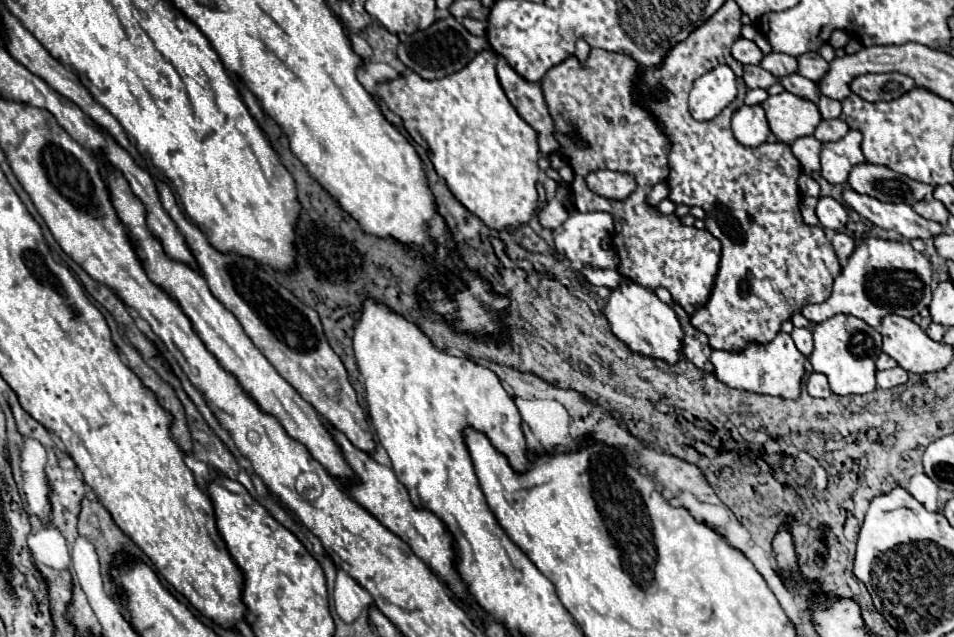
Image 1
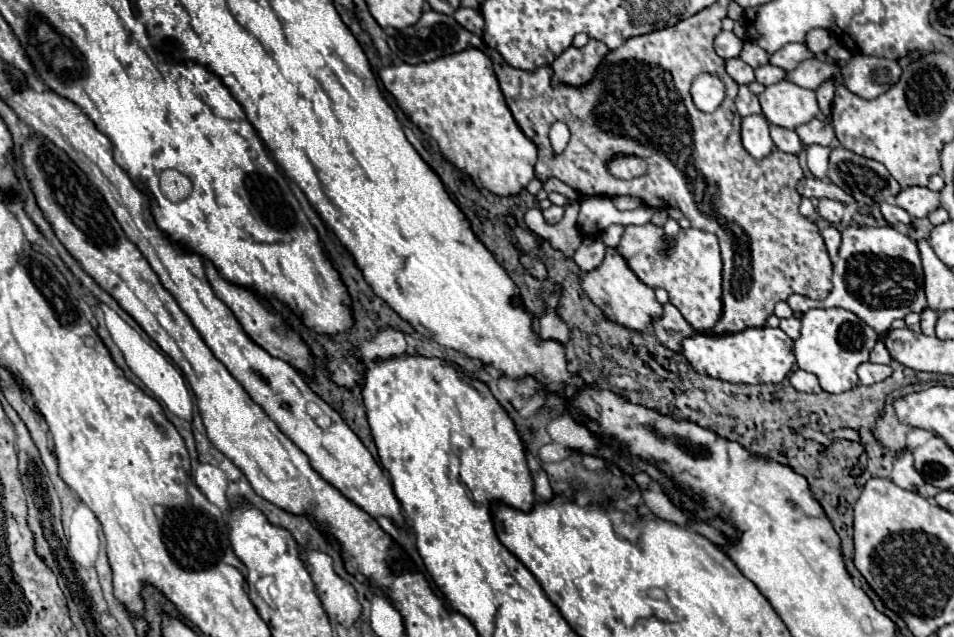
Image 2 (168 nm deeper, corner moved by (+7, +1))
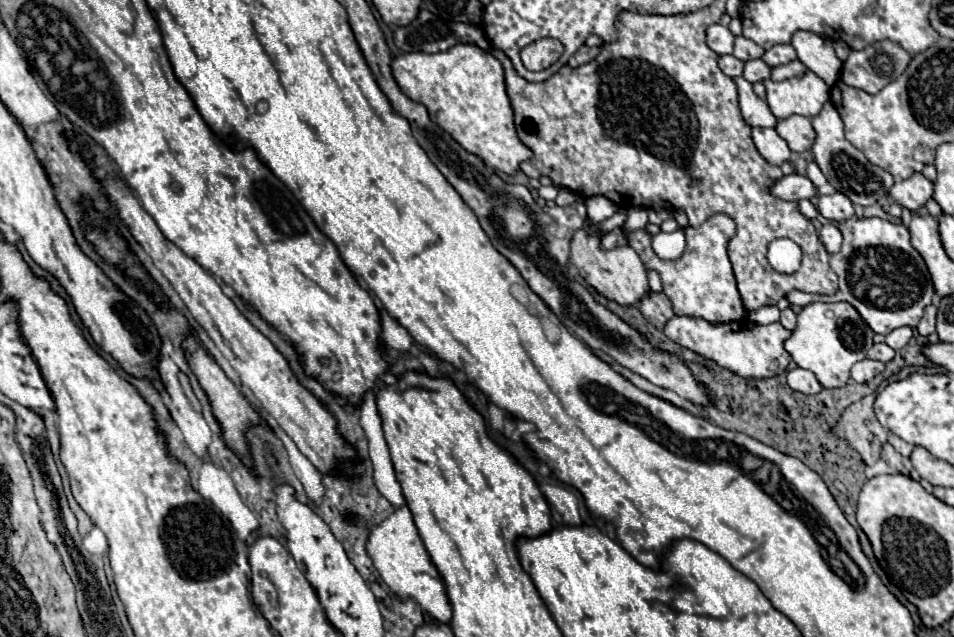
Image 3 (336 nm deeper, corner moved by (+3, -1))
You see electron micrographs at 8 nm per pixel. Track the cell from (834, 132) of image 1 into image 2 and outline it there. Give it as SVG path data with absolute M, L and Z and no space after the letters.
M814 118L808 124L796 128L796 132L800 134L800 138L802 138L802 142L806 146L810 146L810 144L820 144L820 146L832 146L832 144L836 144L834 128L824 118L822 120Z

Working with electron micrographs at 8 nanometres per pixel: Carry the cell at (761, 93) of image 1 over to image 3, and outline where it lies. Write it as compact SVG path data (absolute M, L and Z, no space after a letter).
M742 76L736 78L734 82L736 82L736 86L738 86L740 110L742 110L742 116L744 116L746 124L748 124L748 126L770 126L770 128L774 128L774 126L776 126L776 118L774 118L774 114L770 112L768 104L754 94L752 84L746 82Z

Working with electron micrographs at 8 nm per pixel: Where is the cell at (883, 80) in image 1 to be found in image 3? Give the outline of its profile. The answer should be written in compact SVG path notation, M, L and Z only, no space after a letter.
M880 40L880 42L872 42L862 50L852 50L848 60L842 66L842 74L840 78L854 88L860 88L868 94L878 94L886 84L890 84L892 80L896 80L908 66L910 62L910 54L896 42L892 40Z

